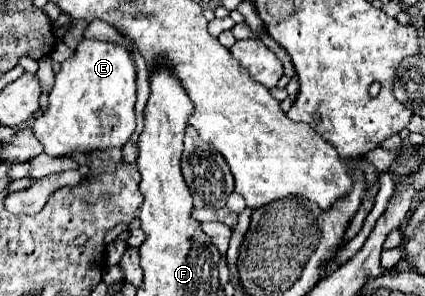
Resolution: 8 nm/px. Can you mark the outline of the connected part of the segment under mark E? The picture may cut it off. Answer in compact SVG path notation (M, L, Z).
M83 37L73 57L61 63L49 93L47 111L35 119L33 133L47 155L123 147L135 131L135 65L131 53L117 43Z

